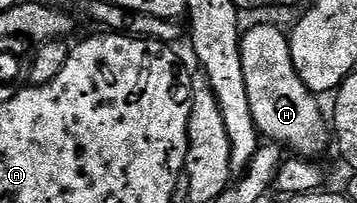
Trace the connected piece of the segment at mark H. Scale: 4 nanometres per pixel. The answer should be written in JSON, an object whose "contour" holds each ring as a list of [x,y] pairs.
{"contour":[[[259,23],[242,32],[239,48],[241,65],[245,73],[245,89],[249,89],[249,109],[253,109],[253,121],[264,140],[282,145],[288,152],[299,157],[319,157],[327,147],[329,123],[323,120],[320,100],[301,81],[291,56],[291,41],[286,30],[274,27],[271,23]]]}

